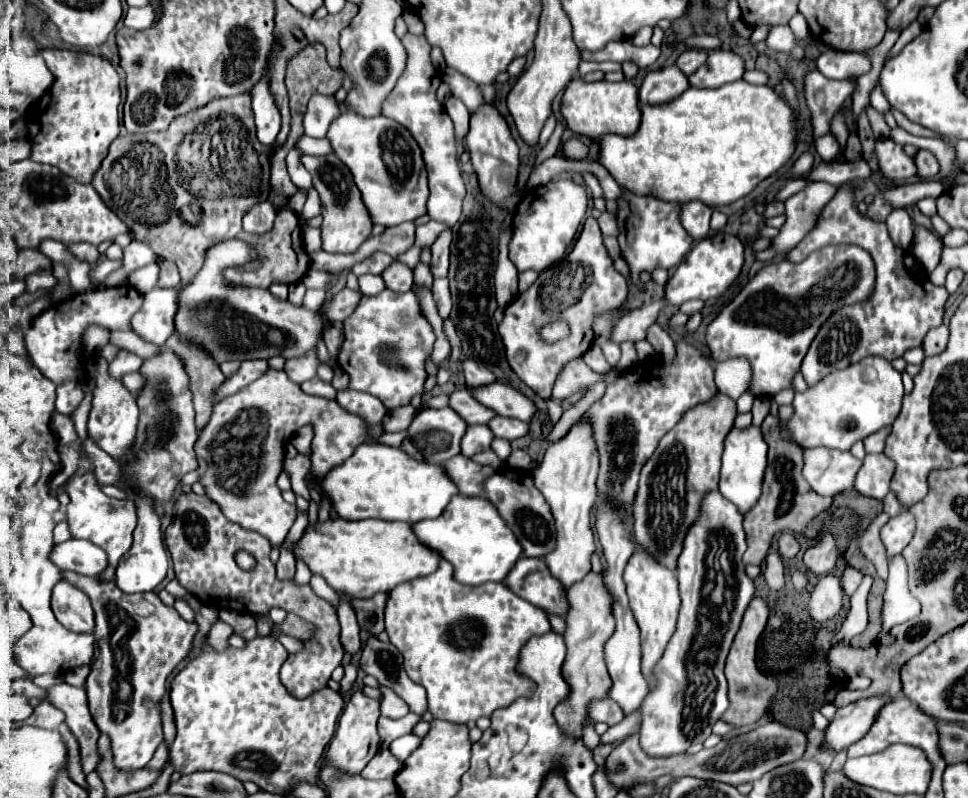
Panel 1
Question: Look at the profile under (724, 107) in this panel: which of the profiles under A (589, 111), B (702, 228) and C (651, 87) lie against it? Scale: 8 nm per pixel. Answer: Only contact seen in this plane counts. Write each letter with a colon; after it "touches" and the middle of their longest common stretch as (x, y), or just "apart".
A: touches (626, 135)
B: touches (698, 201)
C: touches (668, 102)

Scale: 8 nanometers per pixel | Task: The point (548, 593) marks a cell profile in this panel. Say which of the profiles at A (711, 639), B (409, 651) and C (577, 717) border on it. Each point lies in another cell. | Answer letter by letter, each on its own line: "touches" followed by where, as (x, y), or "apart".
A: apart
B: touches (524, 599)
C: touches (568, 601)

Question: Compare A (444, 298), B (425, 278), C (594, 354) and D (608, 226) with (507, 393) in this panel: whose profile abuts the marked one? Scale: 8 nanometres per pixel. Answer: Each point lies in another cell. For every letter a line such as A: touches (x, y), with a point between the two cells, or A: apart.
A: apart
B: apart
C: apart
D: apart

